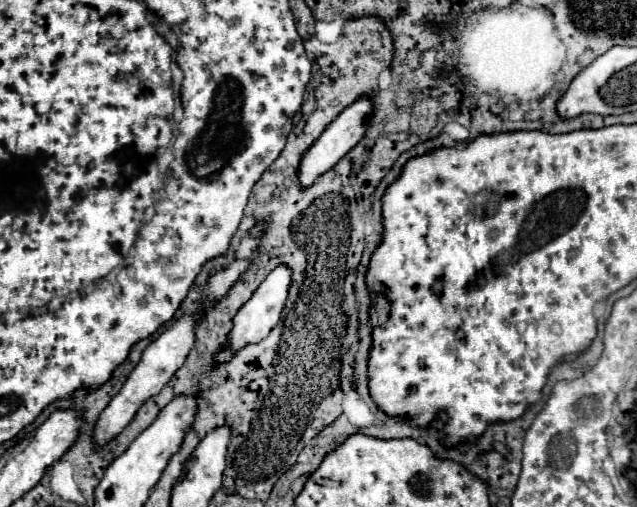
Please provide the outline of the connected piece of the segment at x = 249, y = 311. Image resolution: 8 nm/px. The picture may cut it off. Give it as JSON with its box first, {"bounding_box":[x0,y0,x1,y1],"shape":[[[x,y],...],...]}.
{"bounding_box":[215,265,291,365],"shape":[[[285,265],[273,269],[265,277],[265,281],[251,295],[251,299],[247,303],[243,303],[243,307],[233,317],[233,327],[231,327],[231,333],[227,335],[227,345],[223,349],[219,349],[219,353],[215,353],[215,363],[217,365],[223,365],[223,363],[231,361],[231,357],[235,355],[235,351],[239,351],[241,347],[259,343],[261,339],[265,339],[269,335],[269,331],[279,323],[279,315],[281,315],[281,311],[285,307],[289,285],[291,285],[291,269],[285,267]]]}

